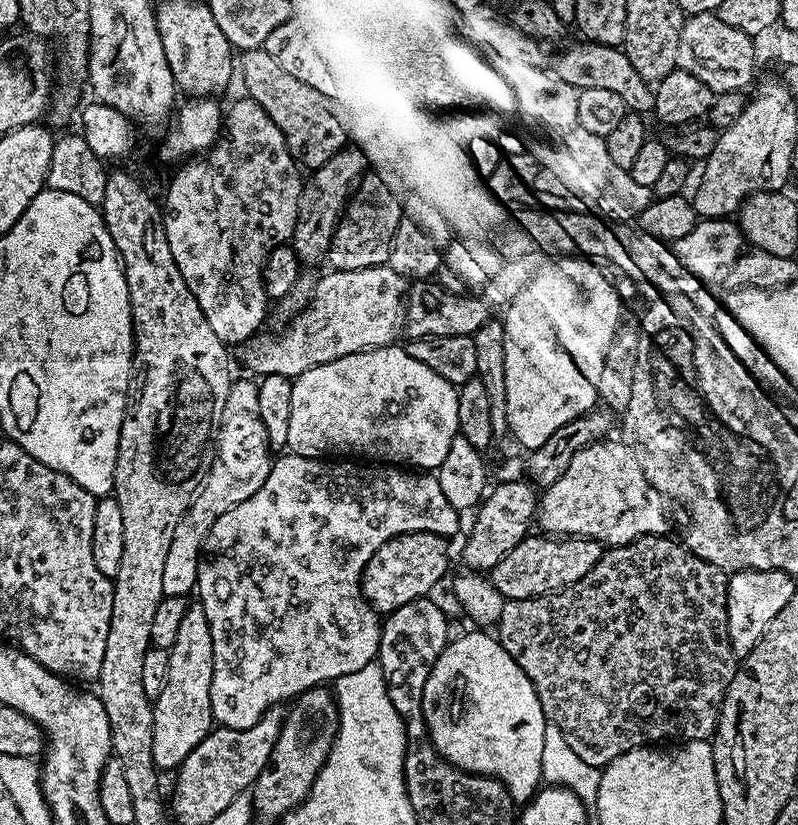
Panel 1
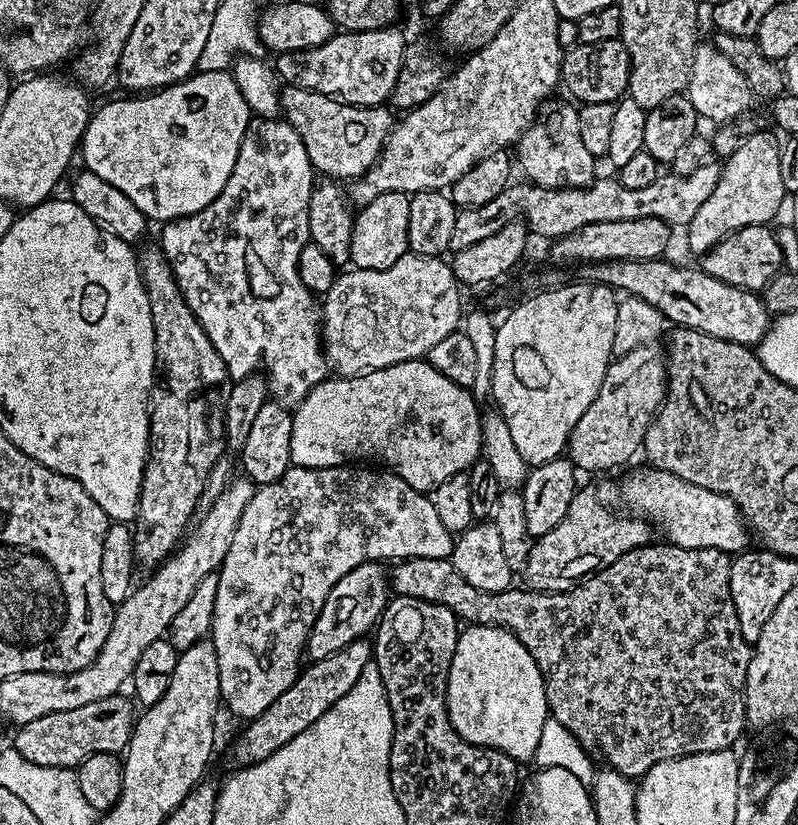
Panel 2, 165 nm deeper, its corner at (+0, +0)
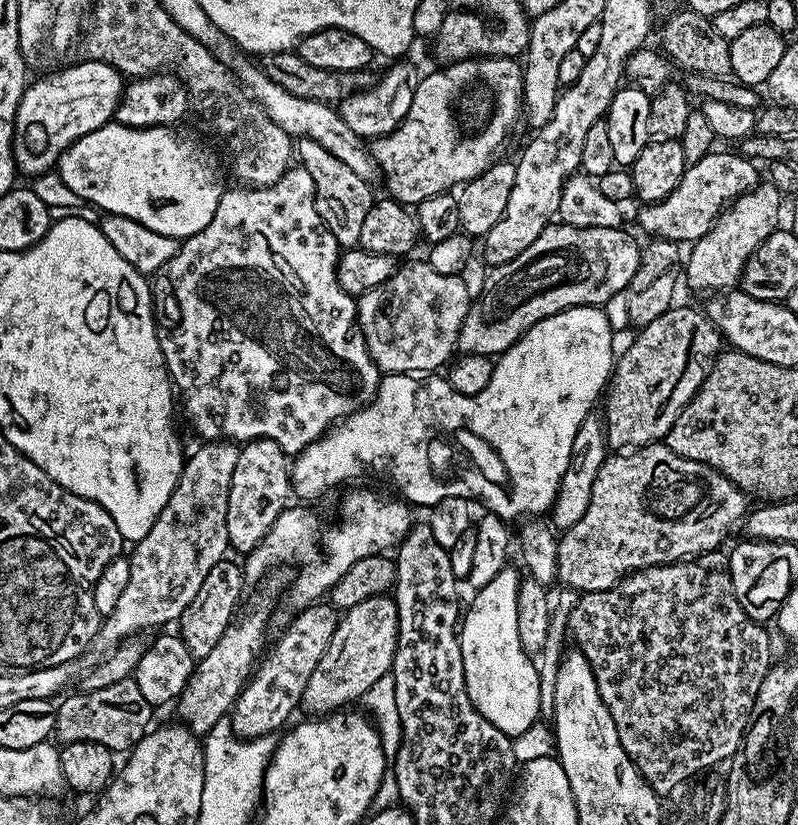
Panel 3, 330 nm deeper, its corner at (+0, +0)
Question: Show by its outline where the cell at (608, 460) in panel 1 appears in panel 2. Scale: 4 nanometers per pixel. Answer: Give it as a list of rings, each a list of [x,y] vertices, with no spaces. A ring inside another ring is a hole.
[[[636,468],[620,484],[620,496],[637,517],[660,528],[668,528],[667,543],[680,548],[716,548],[719,552],[739,554],[749,547],[750,529],[740,508],[720,492],[694,486],[660,468]]]

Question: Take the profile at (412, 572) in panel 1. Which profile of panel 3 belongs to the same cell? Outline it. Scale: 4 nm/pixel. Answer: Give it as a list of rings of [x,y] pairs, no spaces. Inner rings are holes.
[[[327,602],[310,604],[299,609],[295,615],[296,617],[285,626],[284,633],[273,644],[271,641],[270,647],[263,653],[248,683],[240,691],[236,705],[232,707],[230,713],[232,730],[245,740],[269,736],[277,731],[275,728],[283,729],[293,719],[291,716],[300,708],[300,699],[306,690],[306,682],[310,674],[314,674],[314,666],[318,666],[318,658],[322,658],[330,638],[334,638],[338,612],[331,604]]]

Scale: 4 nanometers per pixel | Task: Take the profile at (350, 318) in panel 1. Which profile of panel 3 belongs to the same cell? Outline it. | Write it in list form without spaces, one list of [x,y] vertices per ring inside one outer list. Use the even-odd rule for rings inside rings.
[[[423,259],[416,260],[413,264],[401,263],[393,276],[386,283],[380,286],[374,286],[374,290],[366,290],[366,294],[362,294],[356,302],[356,323],[360,333],[364,335],[364,341],[368,347],[370,358],[374,358],[374,362],[380,367],[381,373],[384,374],[432,374],[437,370],[443,369],[445,365],[453,359],[454,353],[457,351],[456,343],[458,342],[458,334],[462,330],[462,322],[468,313],[468,305],[470,298],[466,294],[466,286],[460,281],[459,276],[447,276],[446,274],[438,274],[438,270],[434,270]]]

